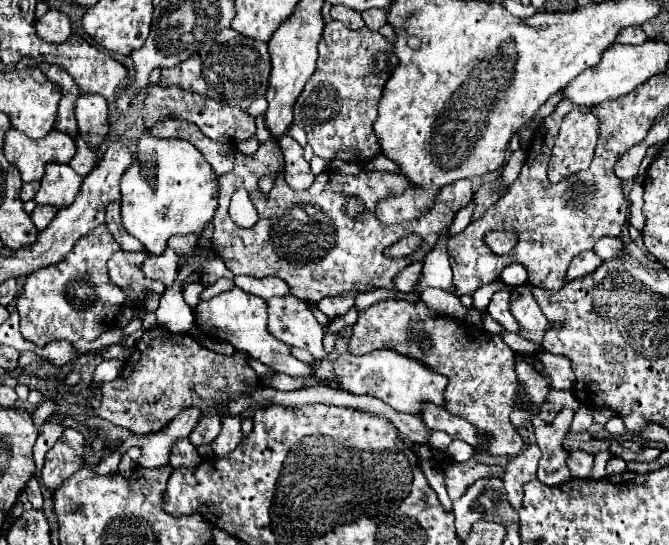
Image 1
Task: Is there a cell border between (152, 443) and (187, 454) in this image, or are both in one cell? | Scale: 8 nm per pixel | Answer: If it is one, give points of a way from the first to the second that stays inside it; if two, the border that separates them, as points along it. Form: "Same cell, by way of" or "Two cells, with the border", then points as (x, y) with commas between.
Two cells, with the border (170, 464), (169, 461), (171, 456), (171, 449), (173, 448), (175, 442), (177, 442), (177, 440), (181, 440), (182, 438), (188, 438)

